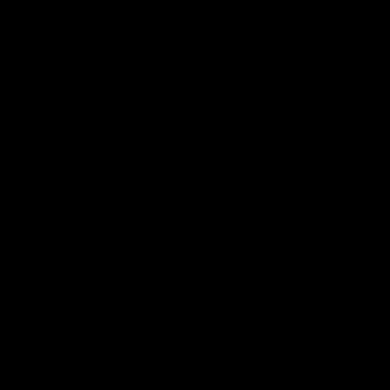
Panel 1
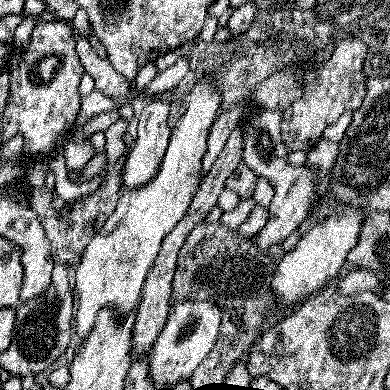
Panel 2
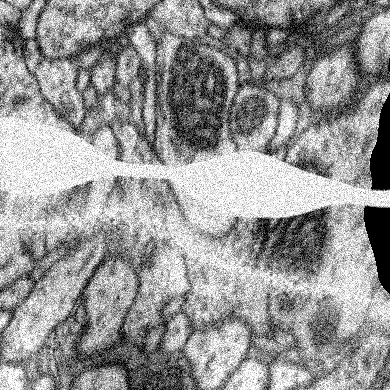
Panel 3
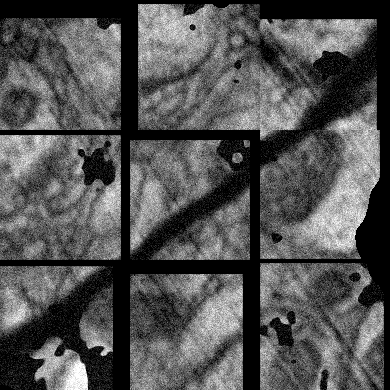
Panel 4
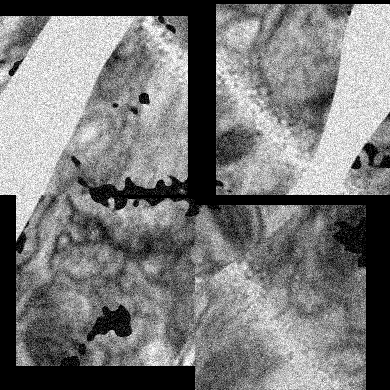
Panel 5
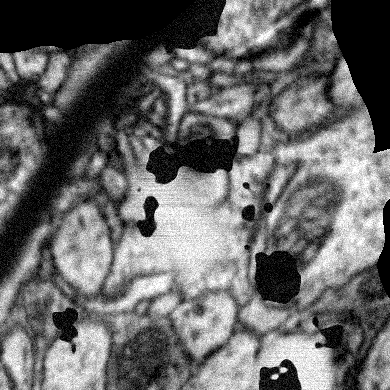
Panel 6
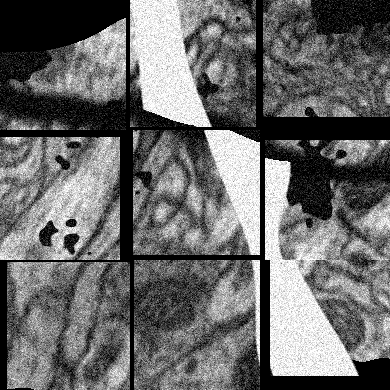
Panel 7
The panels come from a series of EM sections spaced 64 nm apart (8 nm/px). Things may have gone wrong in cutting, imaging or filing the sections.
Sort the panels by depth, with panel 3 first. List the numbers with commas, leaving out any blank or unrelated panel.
3, 6, 5, 4, 2, 7

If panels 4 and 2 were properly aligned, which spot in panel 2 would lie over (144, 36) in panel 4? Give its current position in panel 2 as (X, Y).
(144, 5)

